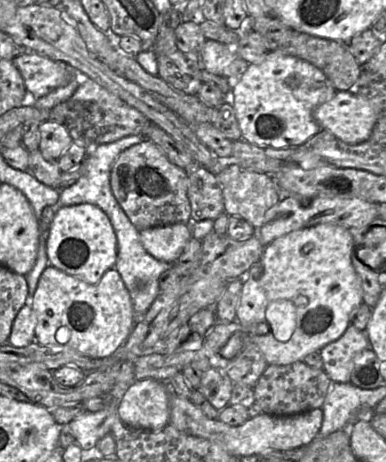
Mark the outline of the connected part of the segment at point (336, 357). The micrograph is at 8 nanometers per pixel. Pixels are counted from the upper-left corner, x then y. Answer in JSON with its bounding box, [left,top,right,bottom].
[320,324,370,383]

